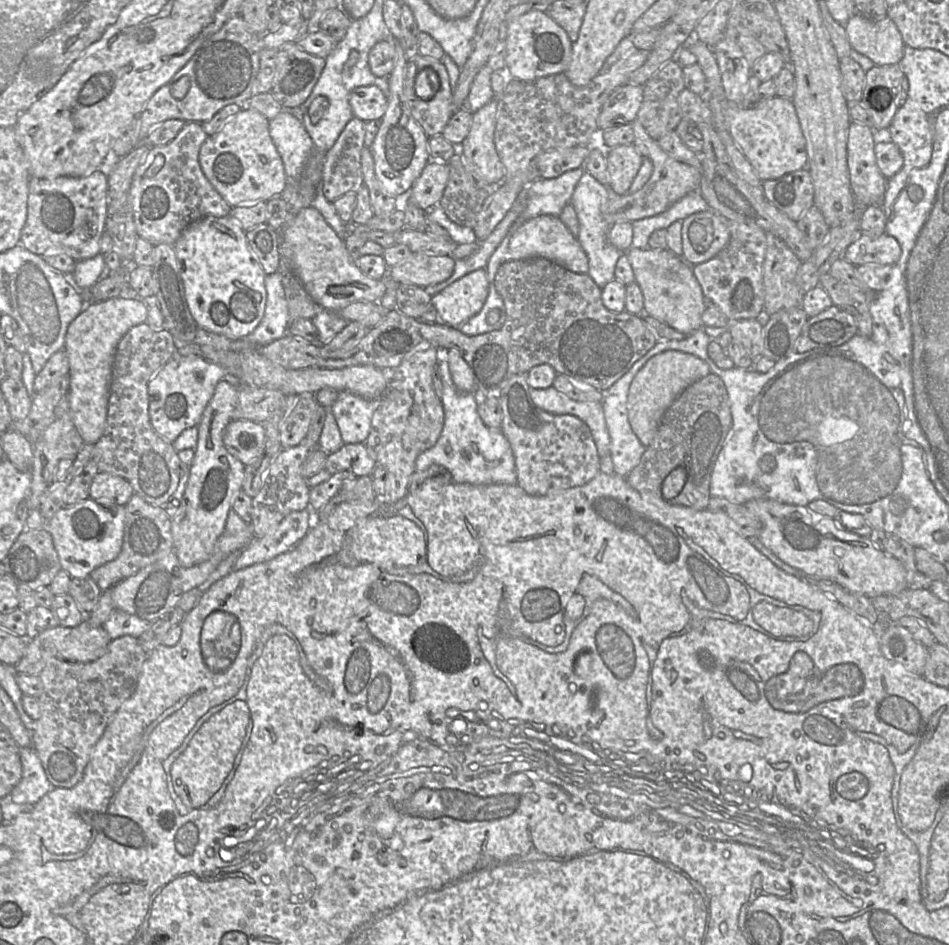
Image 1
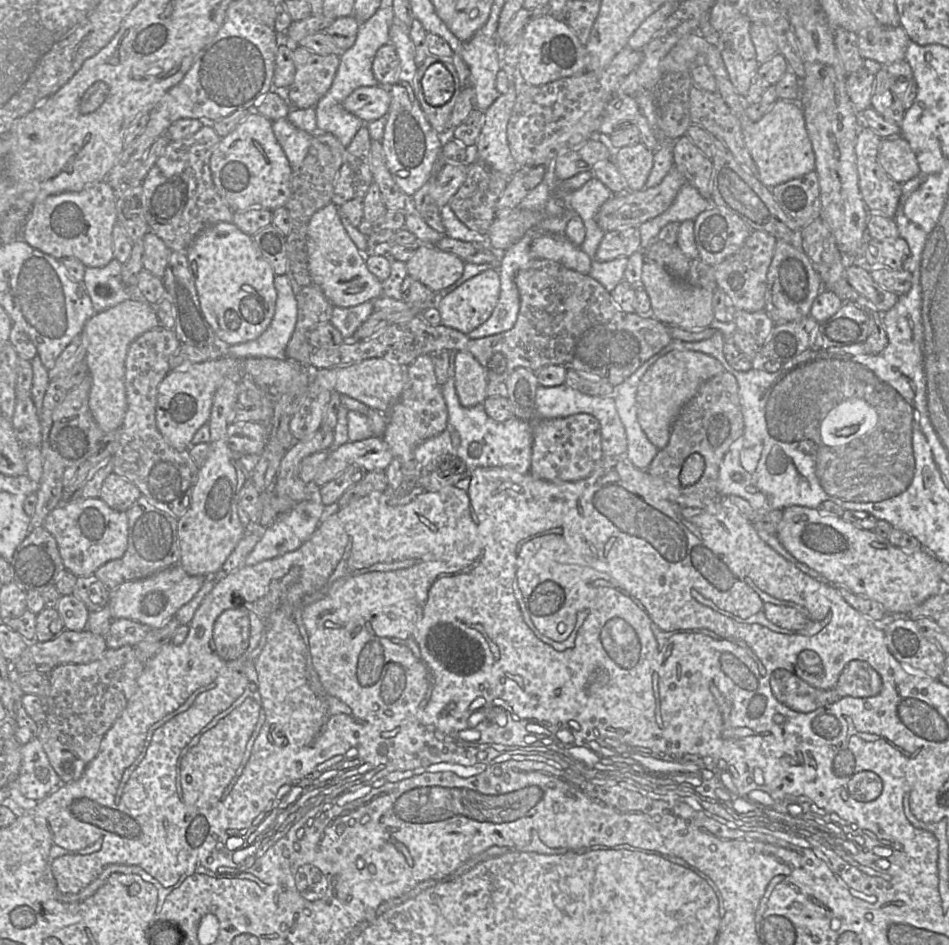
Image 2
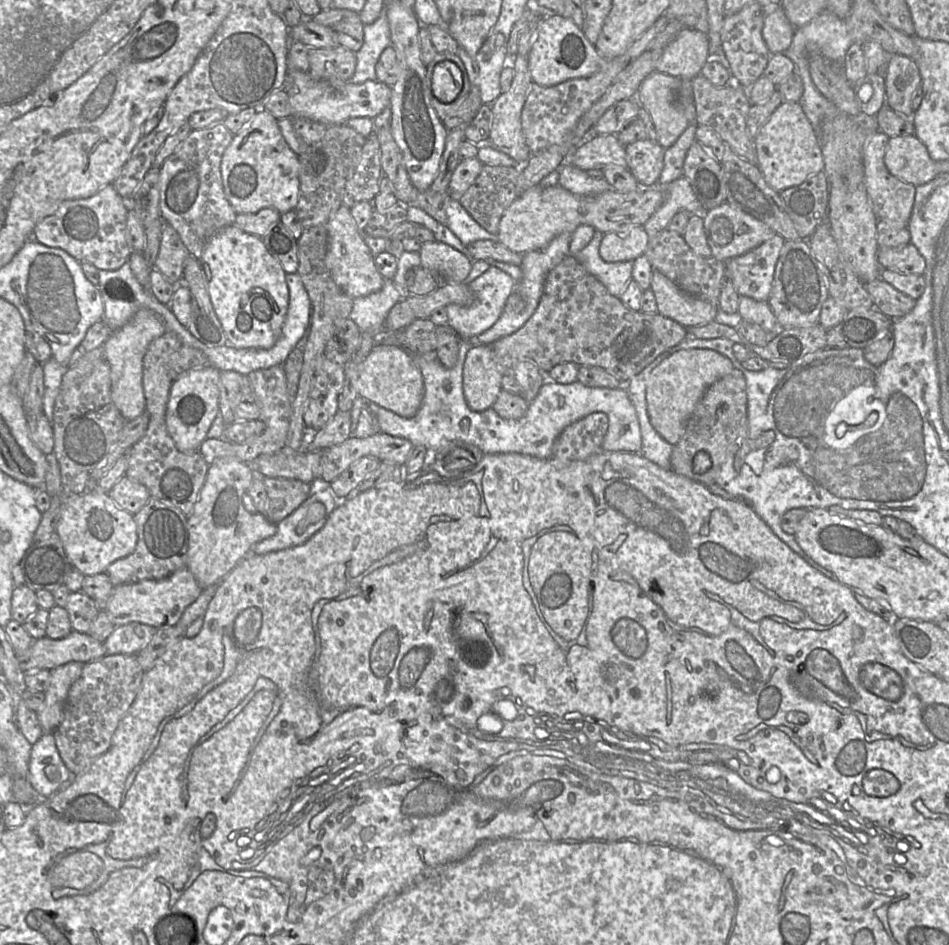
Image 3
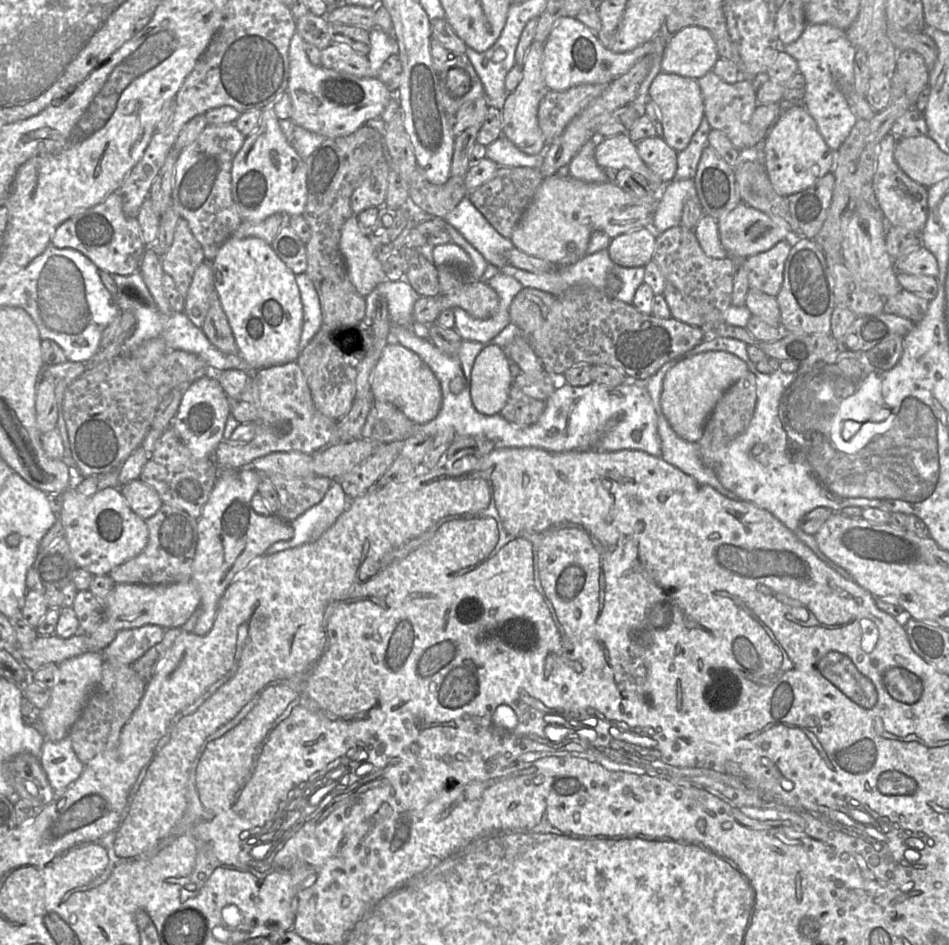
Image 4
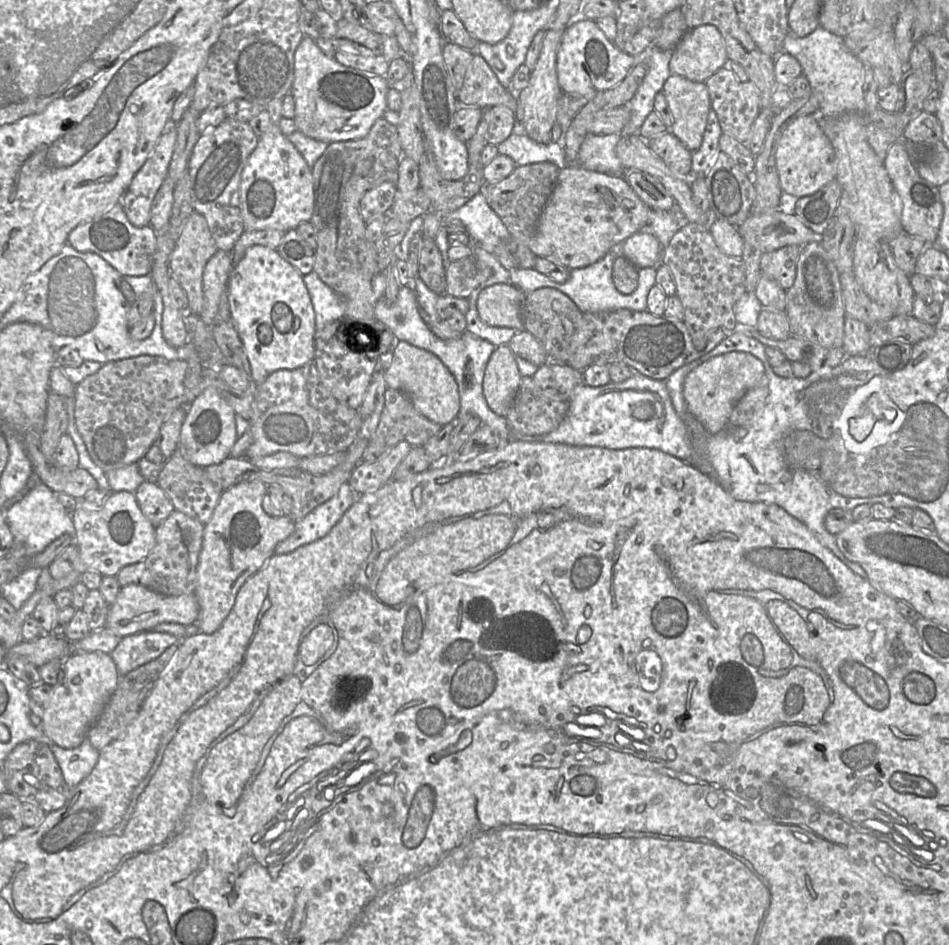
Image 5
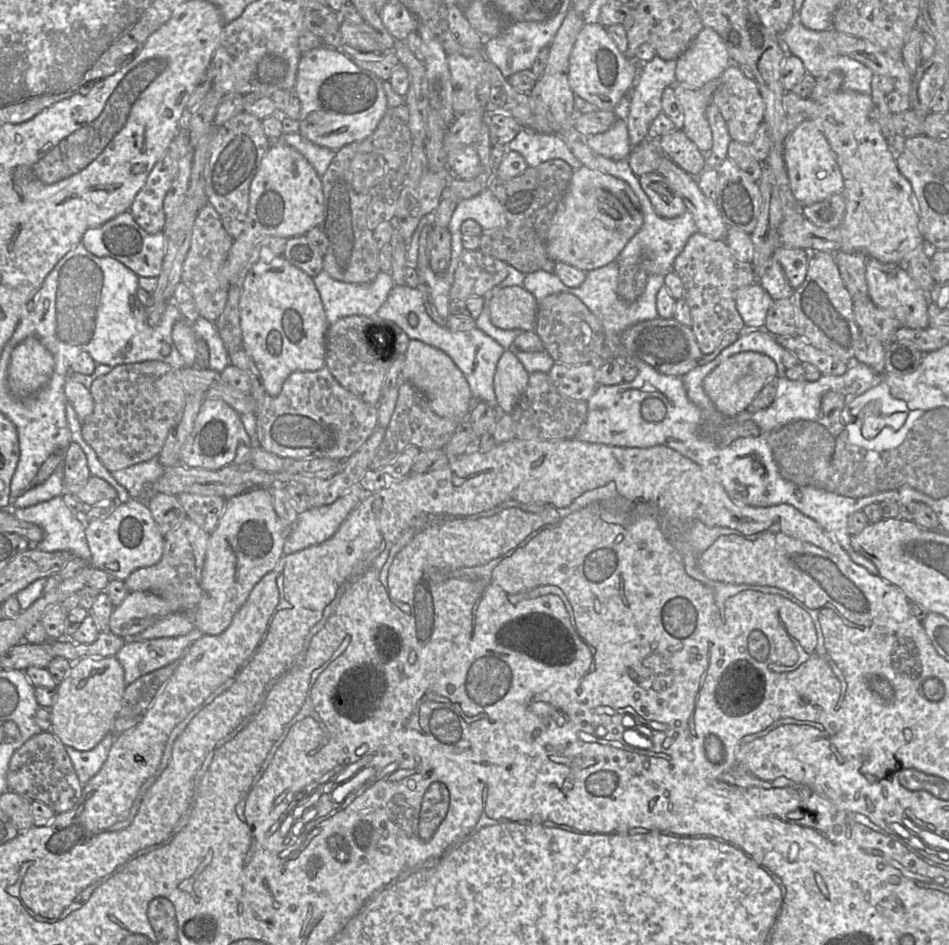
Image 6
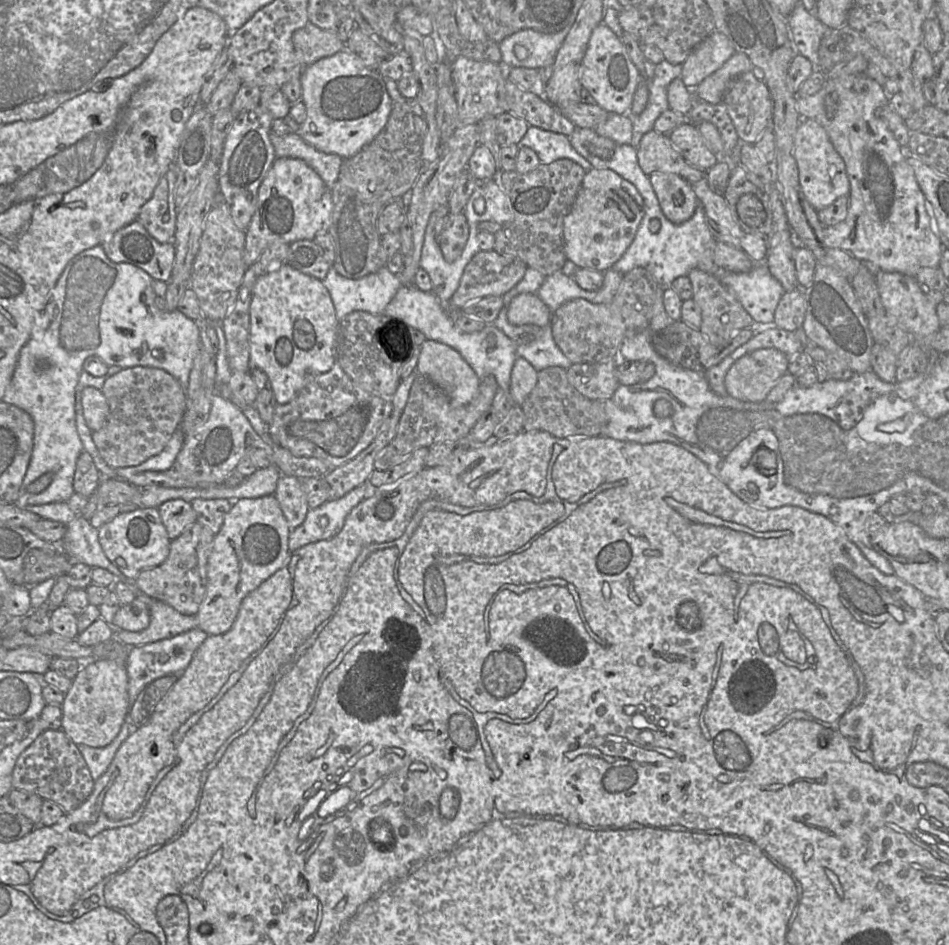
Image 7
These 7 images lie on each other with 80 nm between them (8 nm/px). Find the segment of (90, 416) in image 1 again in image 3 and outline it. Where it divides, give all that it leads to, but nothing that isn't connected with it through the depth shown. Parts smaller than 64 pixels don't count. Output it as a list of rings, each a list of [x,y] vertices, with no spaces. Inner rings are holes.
[[[141,308],[125,325],[114,331],[101,347],[110,367],[112,401],[127,421],[132,421],[145,412],[143,358],[149,344],[165,332],[161,319],[151,310]]]

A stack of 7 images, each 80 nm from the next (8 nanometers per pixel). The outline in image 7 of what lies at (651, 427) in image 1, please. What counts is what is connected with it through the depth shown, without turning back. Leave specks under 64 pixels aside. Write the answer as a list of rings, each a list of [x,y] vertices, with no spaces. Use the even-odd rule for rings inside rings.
[[[759,349],[739,358],[725,376],[726,395],[761,402],[788,373],[788,357],[776,349]]]

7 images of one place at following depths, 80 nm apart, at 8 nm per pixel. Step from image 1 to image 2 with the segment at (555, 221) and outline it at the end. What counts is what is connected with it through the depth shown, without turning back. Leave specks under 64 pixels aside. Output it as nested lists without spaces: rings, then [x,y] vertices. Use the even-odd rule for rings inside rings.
[[[542,234],[530,245],[533,259],[549,259],[583,274],[589,274],[590,258],[580,246],[573,244],[565,234]]]

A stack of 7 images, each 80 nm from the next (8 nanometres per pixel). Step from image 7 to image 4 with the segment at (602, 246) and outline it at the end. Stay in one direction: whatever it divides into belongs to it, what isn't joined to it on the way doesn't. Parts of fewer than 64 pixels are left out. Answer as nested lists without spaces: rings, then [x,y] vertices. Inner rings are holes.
[[[555,173],[543,179],[510,240],[523,253],[541,258],[554,266],[572,265],[588,254],[593,232],[604,232],[612,239],[648,227],[658,200],[659,195],[636,197],[628,194],[612,180],[589,183]]]

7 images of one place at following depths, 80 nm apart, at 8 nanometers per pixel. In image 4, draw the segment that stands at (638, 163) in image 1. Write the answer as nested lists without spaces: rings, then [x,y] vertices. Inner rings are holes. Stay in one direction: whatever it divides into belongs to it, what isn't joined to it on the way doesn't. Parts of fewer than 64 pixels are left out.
[[[661,136],[638,141],[636,147],[641,159],[661,182],[667,184],[675,180],[678,152],[671,148]]]

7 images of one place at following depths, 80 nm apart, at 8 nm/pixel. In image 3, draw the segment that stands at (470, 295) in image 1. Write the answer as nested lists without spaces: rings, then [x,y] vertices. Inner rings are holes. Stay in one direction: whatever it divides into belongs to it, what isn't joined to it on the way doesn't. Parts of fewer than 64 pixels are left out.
[[[491,266],[486,272],[469,283],[475,300],[469,306],[450,304],[445,307],[448,323],[461,340],[476,340],[476,336],[491,328],[503,313],[509,296],[516,290],[517,281],[497,267]]]

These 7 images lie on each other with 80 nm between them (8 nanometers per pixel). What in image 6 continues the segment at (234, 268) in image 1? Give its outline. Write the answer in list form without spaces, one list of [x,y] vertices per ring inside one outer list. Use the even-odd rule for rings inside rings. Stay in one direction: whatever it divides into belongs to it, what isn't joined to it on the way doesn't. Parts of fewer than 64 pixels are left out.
[[[255,250],[255,257],[246,265],[246,274],[239,297],[239,311],[243,347],[255,363],[267,394],[277,396],[281,392],[285,380],[295,372],[317,371],[325,367],[325,334],[330,324],[327,321],[319,292],[314,284],[313,277],[289,263],[283,256],[274,256],[271,260],[264,260],[260,258],[259,251]]]

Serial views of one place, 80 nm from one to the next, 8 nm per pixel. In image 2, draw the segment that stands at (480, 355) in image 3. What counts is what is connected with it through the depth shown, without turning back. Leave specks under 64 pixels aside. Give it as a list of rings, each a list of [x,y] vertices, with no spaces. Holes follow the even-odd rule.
[[[465,351],[454,354],[455,389],[461,405],[474,407],[487,399],[488,377],[477,359]]]

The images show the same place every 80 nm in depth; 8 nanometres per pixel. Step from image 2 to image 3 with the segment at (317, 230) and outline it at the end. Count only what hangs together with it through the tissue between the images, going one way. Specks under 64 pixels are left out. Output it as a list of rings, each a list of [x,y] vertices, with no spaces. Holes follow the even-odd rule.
[[[342,205],[330,218],[328,225],[328,247],[325,266],[338,287],[353,300],[379,291],[385,279],[377,270],[375,255],[366,244],[350,209]]]

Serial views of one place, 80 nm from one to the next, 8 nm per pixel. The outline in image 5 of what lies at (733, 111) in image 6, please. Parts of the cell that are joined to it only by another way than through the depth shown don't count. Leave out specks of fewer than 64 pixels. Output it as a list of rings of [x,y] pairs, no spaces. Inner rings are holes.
[[[720,68],[705,82],[711,108],[717,114],[722,132],[744,144],[760,111],[760,94],[751,81],[741,82],[726,68]]]

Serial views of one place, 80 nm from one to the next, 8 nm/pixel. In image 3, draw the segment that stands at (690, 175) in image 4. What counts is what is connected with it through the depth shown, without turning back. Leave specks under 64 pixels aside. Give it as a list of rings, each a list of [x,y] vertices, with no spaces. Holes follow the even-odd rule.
[[[690,123],[677,141],[665,148],[664,165],[657,183],[668,185],[683,176],[683,164],[687,151],[691,144],[696,141],[696,127],[696,123]]]

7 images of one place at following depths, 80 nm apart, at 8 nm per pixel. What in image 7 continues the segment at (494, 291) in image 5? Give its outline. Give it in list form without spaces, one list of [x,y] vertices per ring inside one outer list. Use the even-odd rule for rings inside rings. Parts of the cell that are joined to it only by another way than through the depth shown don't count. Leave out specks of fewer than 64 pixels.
[[[521,293],[512,298],[505,308],[508,322],[512,325],[543,327],[550,323],[552,312],[537,294]]]

